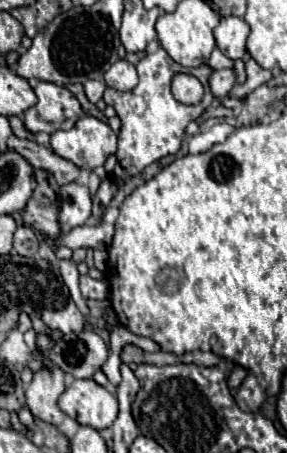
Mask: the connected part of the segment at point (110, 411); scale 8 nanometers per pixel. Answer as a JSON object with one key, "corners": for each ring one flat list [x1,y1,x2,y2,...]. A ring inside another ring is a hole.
{"corners":[[76,379,58,399,60,409,74,417,80,425,104,429,118,415,118,399,94,379],[74,407,74,411,72,411]]}

